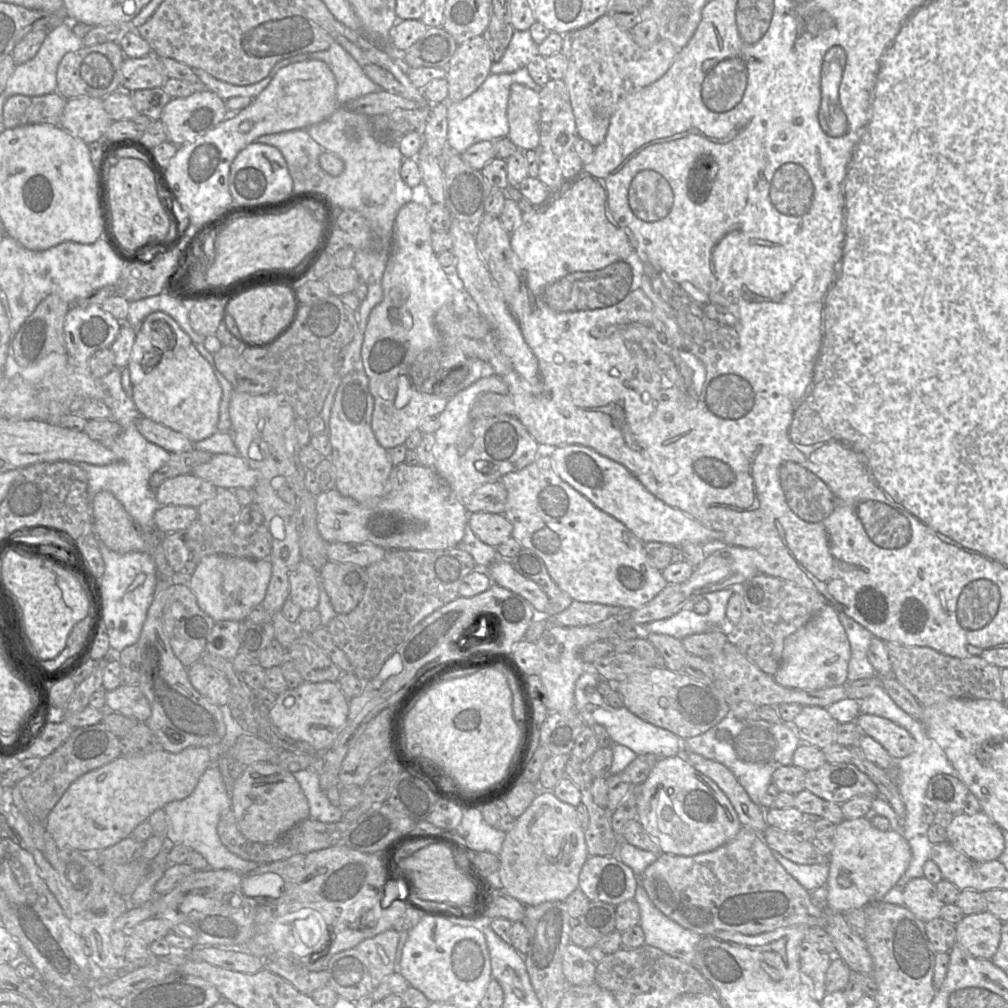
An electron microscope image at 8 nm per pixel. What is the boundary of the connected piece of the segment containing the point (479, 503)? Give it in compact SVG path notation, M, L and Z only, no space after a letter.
M500 481L485 483L464 498L459 498L469 513L503 514L507 491Z

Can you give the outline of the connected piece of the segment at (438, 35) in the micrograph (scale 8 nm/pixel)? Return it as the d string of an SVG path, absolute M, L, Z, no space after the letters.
M428 27L426 33L405 50L409 67L442 67L453 57L458 44L443 27Z

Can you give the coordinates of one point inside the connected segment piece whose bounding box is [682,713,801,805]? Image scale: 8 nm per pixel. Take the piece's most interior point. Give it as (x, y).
(756, 748)

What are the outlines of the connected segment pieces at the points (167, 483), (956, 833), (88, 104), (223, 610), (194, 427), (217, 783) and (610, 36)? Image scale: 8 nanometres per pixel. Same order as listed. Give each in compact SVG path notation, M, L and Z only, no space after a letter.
M182 474L166 479L156 490L161 506L191 506L198 508L211 499L217 488L193 474Z
M982 811L973 815L967 815L964 812L955 814L945 830L947 841L974 861L988 862L997 860L1004 851L1005 843L1002 828Z
M79 96L67 100L59 125L89 144L102 141L111 122L103 98Z
M212 554L204 557L191 575L189 588L195 594L198 606L215 622L223 620L243 621L250 611L262 604L272 574L267 559Z
M155 311L136 328L127 369L133 401L142 416L183 434L192 442L206 439L218 431L222 387L209 362L171 316Z
M210 766L203 773L190 796L169 802L163 809L167 818L167 830L164 836L175 845L182 844L190 850L200 853L208 862L210 869L229 869L247 875L250 871L263 865L244 860L233 854L219 838L217 831L219 819L223 812L232 809L232 802L217 766Z
M608 14L599 17L586 27L564 34L561 50L567 59L564 82L569 91L579 137L594 147L599 146L607 135L611 118L619 102L630 92L659 80L672 65L678 51L679 49L671 41L661 38L650 48L640 47L633 40L631 32L618 26Z

